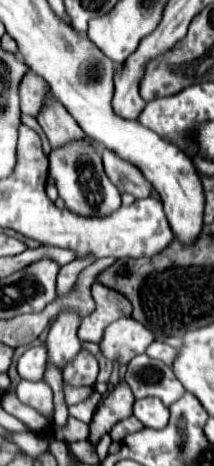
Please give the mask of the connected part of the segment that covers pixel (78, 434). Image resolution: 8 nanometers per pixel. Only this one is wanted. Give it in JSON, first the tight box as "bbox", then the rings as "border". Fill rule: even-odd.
{"bbox":[50,417,88,441],"border":[[[68,417],[64,427],[52,427],[50,439],[58,439],[58,441],[84,441],[88,437],[88,425]]]}

